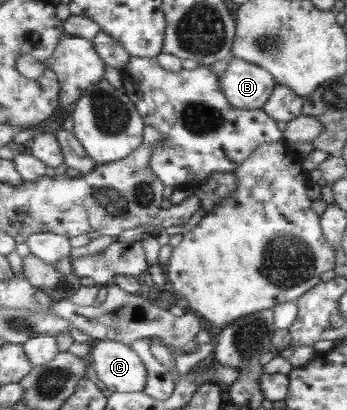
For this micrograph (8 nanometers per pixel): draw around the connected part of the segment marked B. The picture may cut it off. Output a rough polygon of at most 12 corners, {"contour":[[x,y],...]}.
{"contour":[[235,58],[219,87],[238,109],[262,109],[276,86],[257,64]]}

